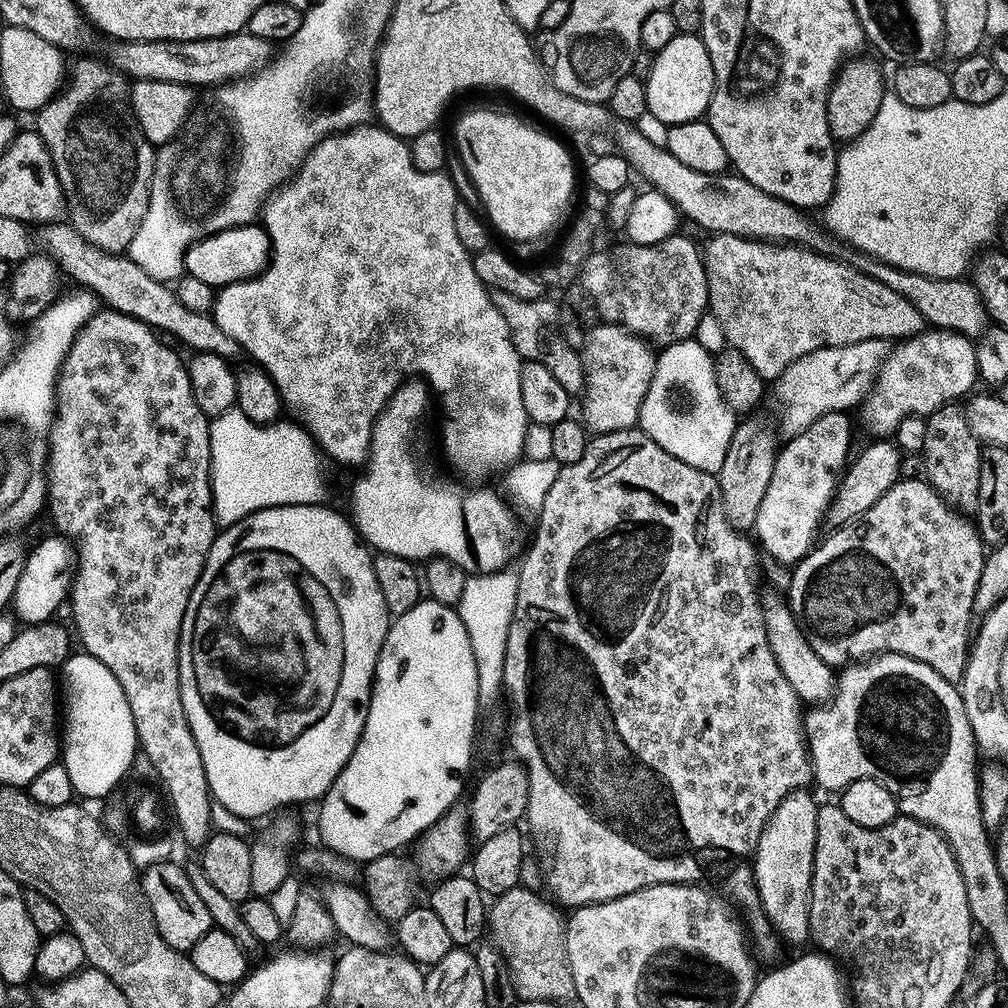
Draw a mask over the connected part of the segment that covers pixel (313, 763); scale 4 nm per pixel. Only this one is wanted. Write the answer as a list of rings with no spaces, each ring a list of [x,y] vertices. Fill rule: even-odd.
[[[282,504],[271,508],[264,508],[251,513],[236,524],[229,524],[217,535],[212,544],[210,554],[204,563],[202,574],[190,594],[190,602],[186,606],[186,614],[182,618],[182,630],[180,631],[180,693],[182,694],[182,706],[186,710],[186,718],[190,730],[194,734],[194,742],[198,746],[198,754],[202,758],[202,766],[206,770],[208,790],[213,799],[226,809],[238,816],[243,816],[249,822],[255,821],[255,816],[267,817],[277,810],[284,810],[287,804],[304,804],[307,800],[319,801],[328,792],[330,785],[336,780],[336,775],[346,766],[350,754],[356,749],[356,743],[360,741],[360,735],[364,729],[364,723],[368,717],[368,707],[372,701],[372,686],[376,679],[376,663],[380,657],[380,651],[384,645],[384,639],[388,633],[390,617],[386,610],[386,602],[382,598],[382,590],[378,590],[378,578],[374,578],[374,566],[372,565],[373,553],[366,547],[365,541],[358,535],[351,519],[332,508],[324,508],[319,504]]]

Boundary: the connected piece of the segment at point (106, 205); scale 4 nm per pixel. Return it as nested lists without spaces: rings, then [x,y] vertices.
[[[80,58],[76,65],[71,65],[70,75],[67,77],[63,88],[57,92],[56,97],[50,101],[45,108],[40,109],[35,113],[34,130],[42,138],[42,142],[46,142],[46,146],[52,155],[52,161],[56,167],[56,177],[62,190],[64,191],[64,202],[66,205],[66,216],[69,221],[80,231],[80,235],[85,238],[97,238],[99,247],[103,248],[105,252],[111,254],[127,253],[130,246],[131,239],[134,238],[136,227],[138,227],[140,220],[147,212],[149,204],[149,188],[151,186],[152,171],[155,168],[155,156],[157,149],[150,143],[145,136],[142,135],[139,128],[136,126],[136,117],[130,111],[130,80],[124,73],[117,68],[113,68],[111,64],[100,60],[84,60],[88,58]]]

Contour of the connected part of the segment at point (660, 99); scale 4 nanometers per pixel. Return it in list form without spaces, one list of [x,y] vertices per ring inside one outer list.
[[[677,34],[662,51],[655,53],[653,60],[656,61],[644,80],[648,115],[665,126],[701,119],[716,89],[714,66],[710,66],[704,41],[696,34]]]

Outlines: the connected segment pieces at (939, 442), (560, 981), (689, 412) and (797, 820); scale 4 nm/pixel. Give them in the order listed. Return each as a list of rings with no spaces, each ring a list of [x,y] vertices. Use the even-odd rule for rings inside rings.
[[[959,403],[944,405],[927,417],[926,442],[922,459],[924,472],[932,489],[961,514],[968,514],[978,502],[978,474],[980,473],[981,440],[975,436],[967,421],[965,409]]]
[[[524,887],[506,890],[506,894],[491,901],[487,909],[487,935],[492,935],[491,943],[502,954],[520,1000],[571,1001],[576,991],[566,958],[565,917],[560,917],[561,909],[555,903],[544,901],[538,893]]]
[[[696,338],[678,341],[657,355],[646,398],[640,407],[639,431],[682,462],[703,472],[719,473],[738,423],[737,413],[718,390],[716,361]]]
[[[797,790],[782,798],[758,838],[758,846],[750,864],[752,875],[756,877],[760,907],[772,923],[772,931],[785,945],[800,944],[809,939],[808,899],[818,807],[818,800],[810,793],[808,790]]]

